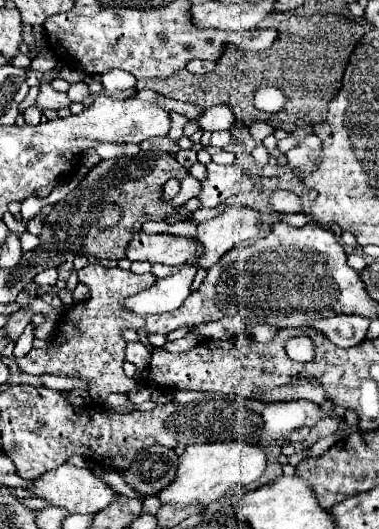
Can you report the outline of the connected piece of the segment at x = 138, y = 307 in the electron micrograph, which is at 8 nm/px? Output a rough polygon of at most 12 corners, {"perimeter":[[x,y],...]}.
{"perimeter":[[197,268],[161,278],[143,294],[127,298],[137,314],[175,310],[191,294]]}

